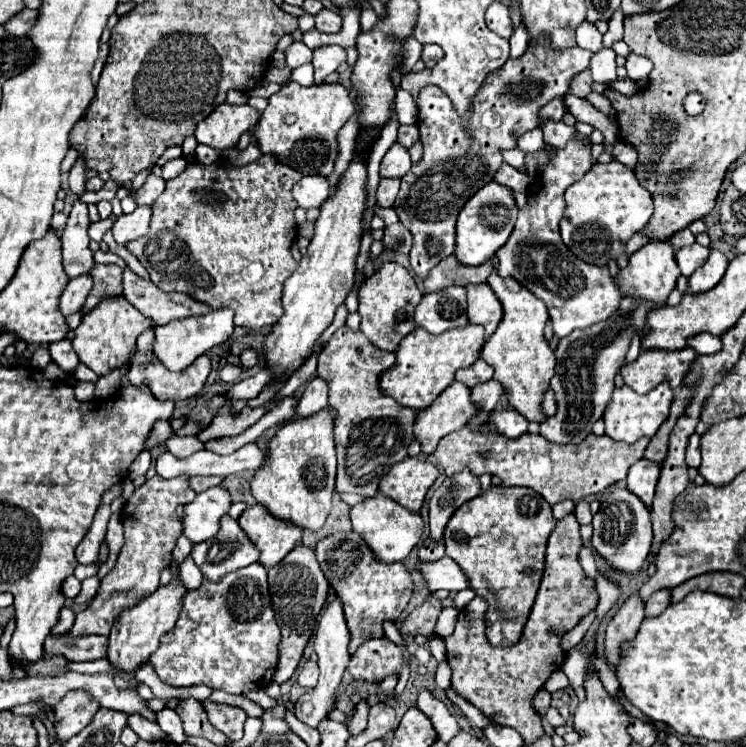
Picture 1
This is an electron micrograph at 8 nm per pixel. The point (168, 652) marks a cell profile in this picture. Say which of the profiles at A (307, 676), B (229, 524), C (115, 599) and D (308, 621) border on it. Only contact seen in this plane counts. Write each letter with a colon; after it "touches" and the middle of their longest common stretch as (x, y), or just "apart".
A: apart
B: touches (229, 573)
C: apart
D: touches (276, 621)

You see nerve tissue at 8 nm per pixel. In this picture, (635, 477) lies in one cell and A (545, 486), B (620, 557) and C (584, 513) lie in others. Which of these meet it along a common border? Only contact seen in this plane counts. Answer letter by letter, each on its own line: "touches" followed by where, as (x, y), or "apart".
A: touches (633, 465)
B: touches (638, 497)
C: apart

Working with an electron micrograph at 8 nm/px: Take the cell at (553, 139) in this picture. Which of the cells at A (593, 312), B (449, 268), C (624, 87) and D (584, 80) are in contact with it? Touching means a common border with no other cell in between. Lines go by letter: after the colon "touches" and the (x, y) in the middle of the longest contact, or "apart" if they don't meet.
A: touches (568, 141)
B: apart
C: apart
D: apart

